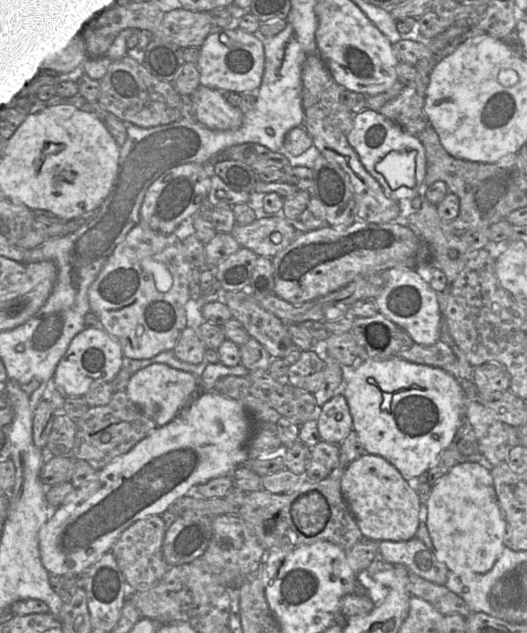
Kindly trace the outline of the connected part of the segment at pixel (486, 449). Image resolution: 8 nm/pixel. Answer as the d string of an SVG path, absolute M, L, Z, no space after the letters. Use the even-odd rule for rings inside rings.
M395 356L369 359L355 370L343 391L343 396L352 416L353 430L358 434L365 452L386 459L406 481L416 479L435 464L453 442L463 417L472 425L479 450L489 464L494 467L502 461L507 461L510 448L504 423L479 399L468 398L458 381L443 369L411 363Z

